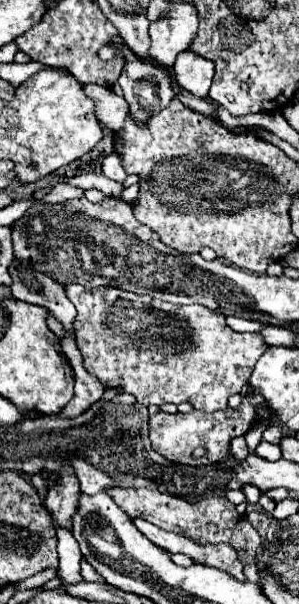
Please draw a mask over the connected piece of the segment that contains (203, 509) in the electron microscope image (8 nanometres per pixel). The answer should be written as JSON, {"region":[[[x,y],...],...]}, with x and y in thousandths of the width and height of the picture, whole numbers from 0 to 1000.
{"region":[[[355,810],[355,816],[381,826],[381,833],[441,859],[468,856],[502,866],[515,866],[535,876],[575,879],[589,886],[609,886],[622,892],[642,892],[656,899],[763,899],[789,909],[796,925],[816,935],[816,952],[829,962],[870,965],[863,939],[856,939],[856,909],[870,906],[870,886],[863,879],[823,863],[823,853],[796,853],[789,836],[776,836],[756,823],[689,823],[662,829],[622,829],[582,820],[528,816],[522,810]]]}

